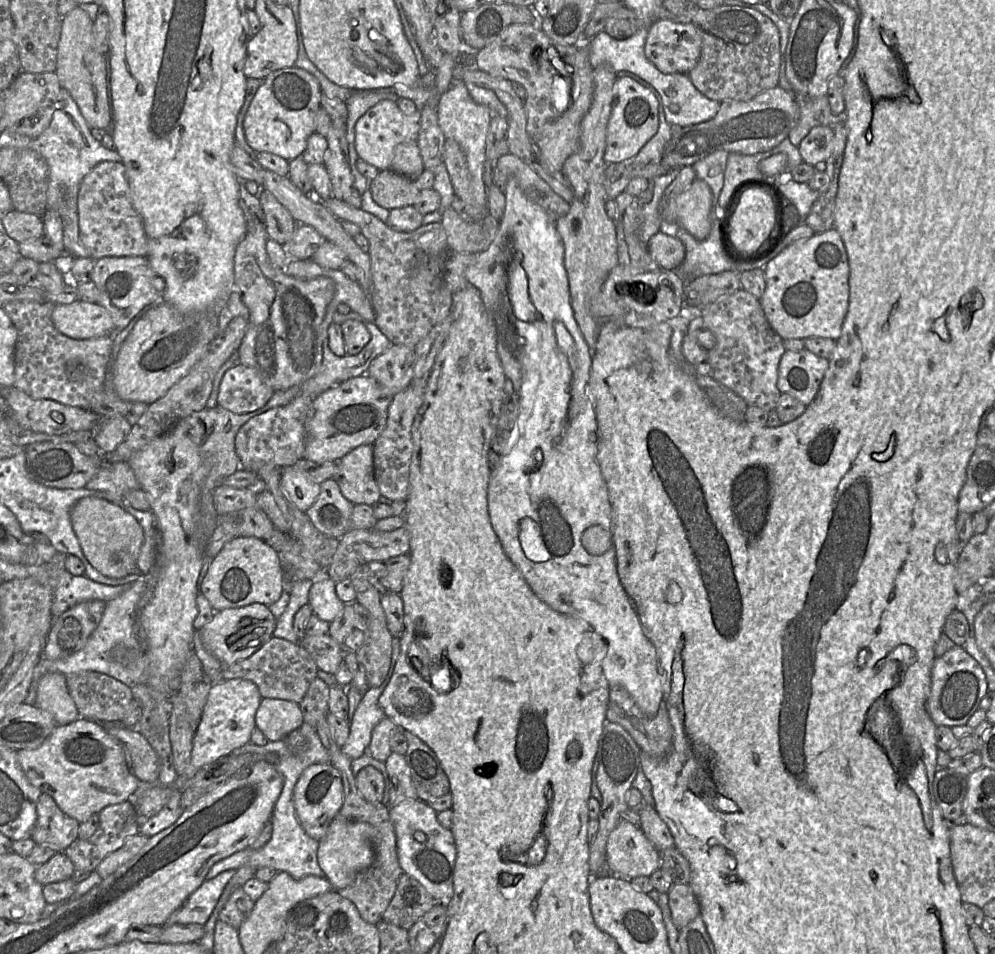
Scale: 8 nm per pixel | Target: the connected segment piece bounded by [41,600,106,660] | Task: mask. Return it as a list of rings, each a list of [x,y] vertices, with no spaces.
[[[83,601],[53,619],[41,658],[57,660],[81,650],[98,626],[106,602]]]

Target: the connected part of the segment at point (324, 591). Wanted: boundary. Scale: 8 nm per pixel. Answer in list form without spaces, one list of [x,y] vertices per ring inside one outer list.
[[[324,578],[314,583],[309,591],[308,604],[313,614],[326,622],[332,622],[345,605],[338,598],[335,585],[332,579]]]

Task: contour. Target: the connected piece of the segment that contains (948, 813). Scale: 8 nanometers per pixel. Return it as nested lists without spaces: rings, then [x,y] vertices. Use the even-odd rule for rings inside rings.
[[[938,768],[933,780],[933,794],[945,819],[955,819],[963,814],[967,791],[967,776],[951,768]]]

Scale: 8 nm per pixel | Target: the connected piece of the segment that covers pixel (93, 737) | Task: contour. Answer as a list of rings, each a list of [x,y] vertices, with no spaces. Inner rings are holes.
[[[87,718],[57,725],[38,748],[16,754],[29,782],[49,794],[62,812],[80,824],[107,806],[127,801],[140,782],[129,772],[116,740],[102,725]]]

